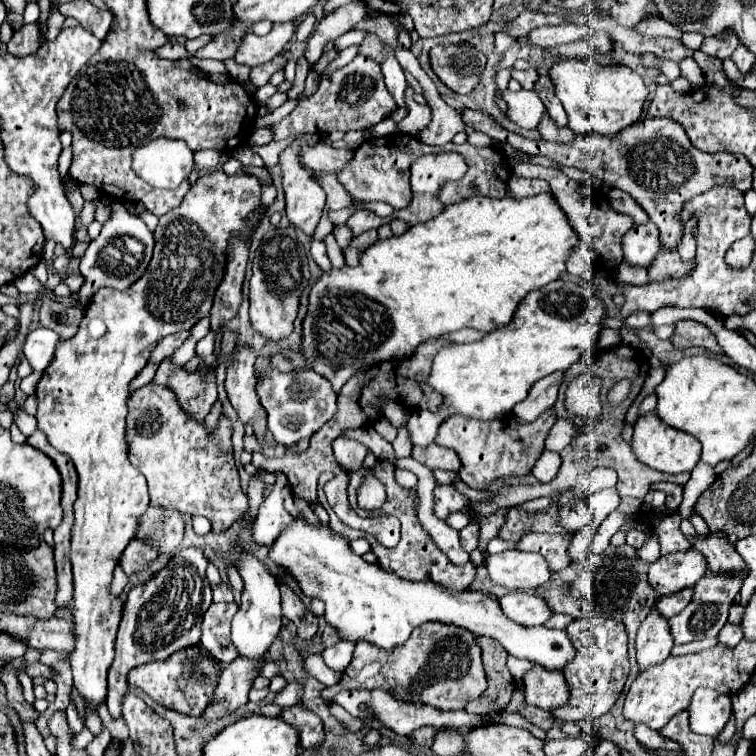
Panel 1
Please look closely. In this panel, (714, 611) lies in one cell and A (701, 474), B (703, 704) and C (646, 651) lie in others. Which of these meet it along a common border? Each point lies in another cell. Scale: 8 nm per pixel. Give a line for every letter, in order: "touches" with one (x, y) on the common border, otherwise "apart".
A: apart
B: apart
C: touches (670, 632)

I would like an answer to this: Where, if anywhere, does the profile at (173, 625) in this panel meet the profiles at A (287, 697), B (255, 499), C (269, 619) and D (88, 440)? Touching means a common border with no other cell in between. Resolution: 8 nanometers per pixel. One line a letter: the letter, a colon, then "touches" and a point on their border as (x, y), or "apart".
A: apart
B: apart
C: apart
D: touches (114, 652)

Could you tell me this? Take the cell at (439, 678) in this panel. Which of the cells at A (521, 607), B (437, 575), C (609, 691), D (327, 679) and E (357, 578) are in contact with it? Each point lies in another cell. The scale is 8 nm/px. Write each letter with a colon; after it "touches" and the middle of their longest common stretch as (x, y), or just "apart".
A: apart
B: apart
C: apart
D: touches (333, 684)
E: touches (413, 630)

